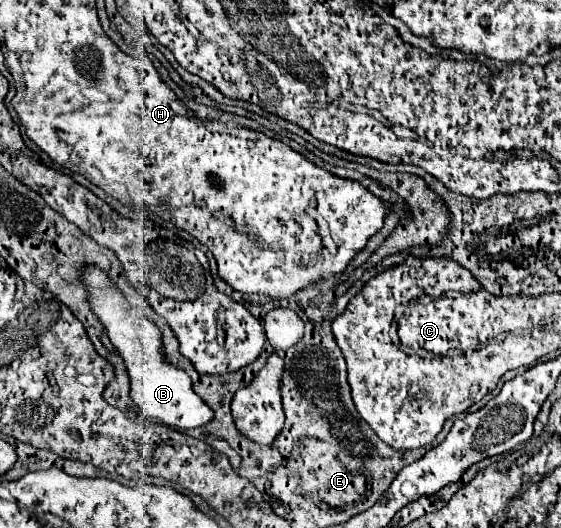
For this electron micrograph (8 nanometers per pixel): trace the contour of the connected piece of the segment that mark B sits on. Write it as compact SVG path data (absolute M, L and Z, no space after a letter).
M88 269L84 273L84 283L88 287L92 311L96 313L96 317L100 317L112 345L126 363L132 381L132 399L142 409L142 413L176 429L192 429L208 423L212 419L212 409L192 391L190 377L178 367L172 367L164 361L164 355L160 353L158 327L150 319L146 319L136 307L128 305L122 293L112 285L112 281L108 281L108 277L100 269Z

